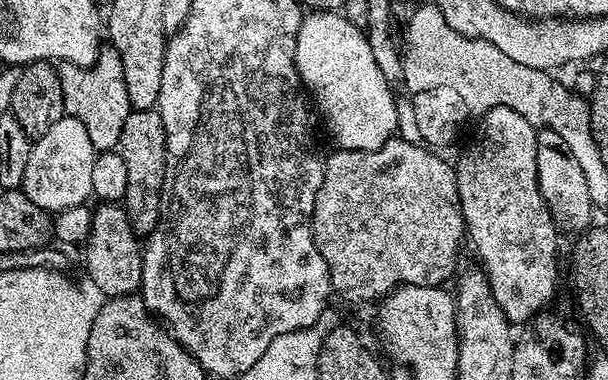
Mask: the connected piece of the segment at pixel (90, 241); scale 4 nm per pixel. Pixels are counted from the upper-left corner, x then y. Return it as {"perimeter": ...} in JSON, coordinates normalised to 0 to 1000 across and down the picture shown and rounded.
{"perimeter":[[[161,537],[153,545],[151,600],[138,639],[141,711],[146,739],[164,758],[174,784],[196,784],[206,774],[225,776],[234,758],[235,639],[220,613],[206,550],[194,537]]]}

